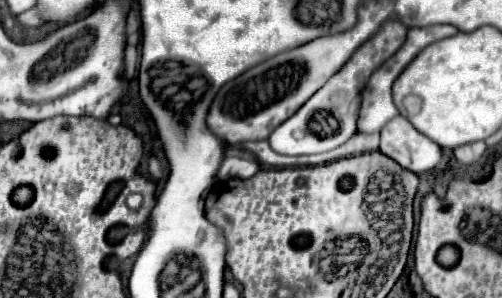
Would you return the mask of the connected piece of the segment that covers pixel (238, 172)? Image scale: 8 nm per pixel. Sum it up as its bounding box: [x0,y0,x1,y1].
[218,156,260,180]

